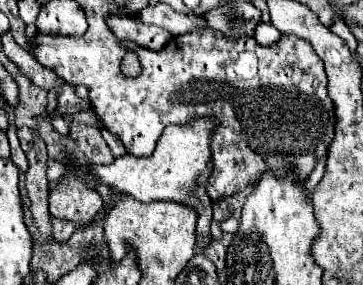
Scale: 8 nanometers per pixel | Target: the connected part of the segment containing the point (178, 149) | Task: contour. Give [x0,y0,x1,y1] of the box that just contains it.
[91,119,211,249]

